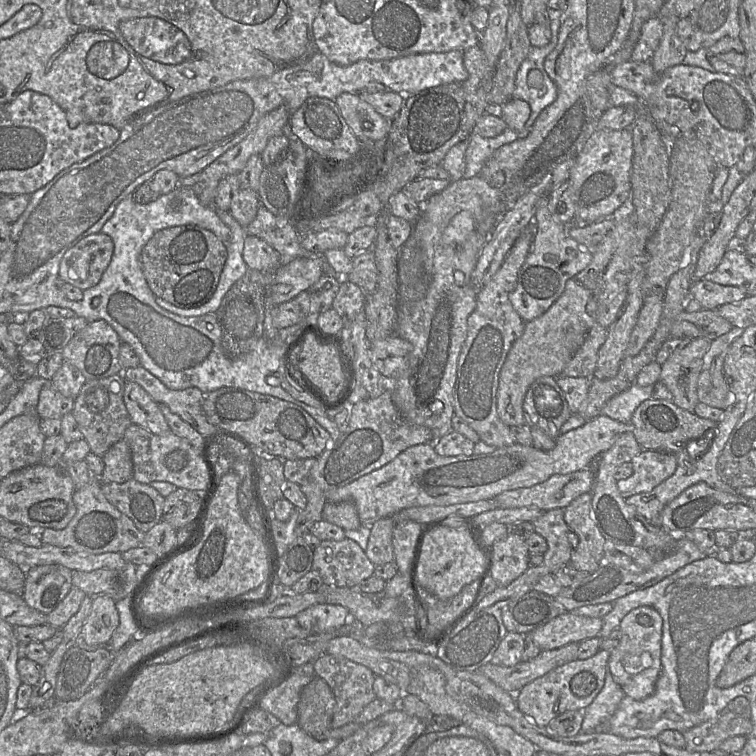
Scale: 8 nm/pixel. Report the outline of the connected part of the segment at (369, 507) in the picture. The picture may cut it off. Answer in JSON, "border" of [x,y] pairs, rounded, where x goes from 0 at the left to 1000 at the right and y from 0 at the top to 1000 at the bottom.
{"border":[[[792,548],[787,553],[778,554],[772,562],[741,574],[734,581],[734,591],[726,597],[680,586],[675,590],[656,593],[644,601],[582,603],[575,597],[574,587],[553,587],[536,594],[504,619],[444,648],[431,649],[430,659],[431,664],[438,665],[467,664],[479,696],[492,696],[499,688],[522,681],[537,672],[565,668],[589,669],[651,660],[667,649],[697,646],[717,639],[730,628],[753,627],[778,619],[788,604],[794,604],[796,599],[808,593],[820,574],[831,569],[835,569],[833,558],[824,560]]]}

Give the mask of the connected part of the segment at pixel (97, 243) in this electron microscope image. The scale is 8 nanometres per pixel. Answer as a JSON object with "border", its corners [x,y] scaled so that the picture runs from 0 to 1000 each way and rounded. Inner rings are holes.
{"border":[[[136,307],[111,313],[83,337],[78,366],[108,385],[122,381],[132,373],[149,332],[149,317]]]}

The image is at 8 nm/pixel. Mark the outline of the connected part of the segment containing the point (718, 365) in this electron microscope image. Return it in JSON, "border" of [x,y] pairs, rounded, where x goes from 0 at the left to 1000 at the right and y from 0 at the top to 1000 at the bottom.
{"border":[[[970,431],[964,439],[942,450],[930,472],[923,500],[922,522],[926,532],[955,542],[966,536],[967,519],[956,495],[956,481],[967,455],[984,437]]]}

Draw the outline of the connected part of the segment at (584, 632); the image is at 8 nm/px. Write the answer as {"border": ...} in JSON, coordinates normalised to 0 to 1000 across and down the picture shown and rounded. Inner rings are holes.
{"border":[[[747,808],[702,836],[702,845],[716,860],[731,860],[755,851],[792,843],[796,819]]]}

